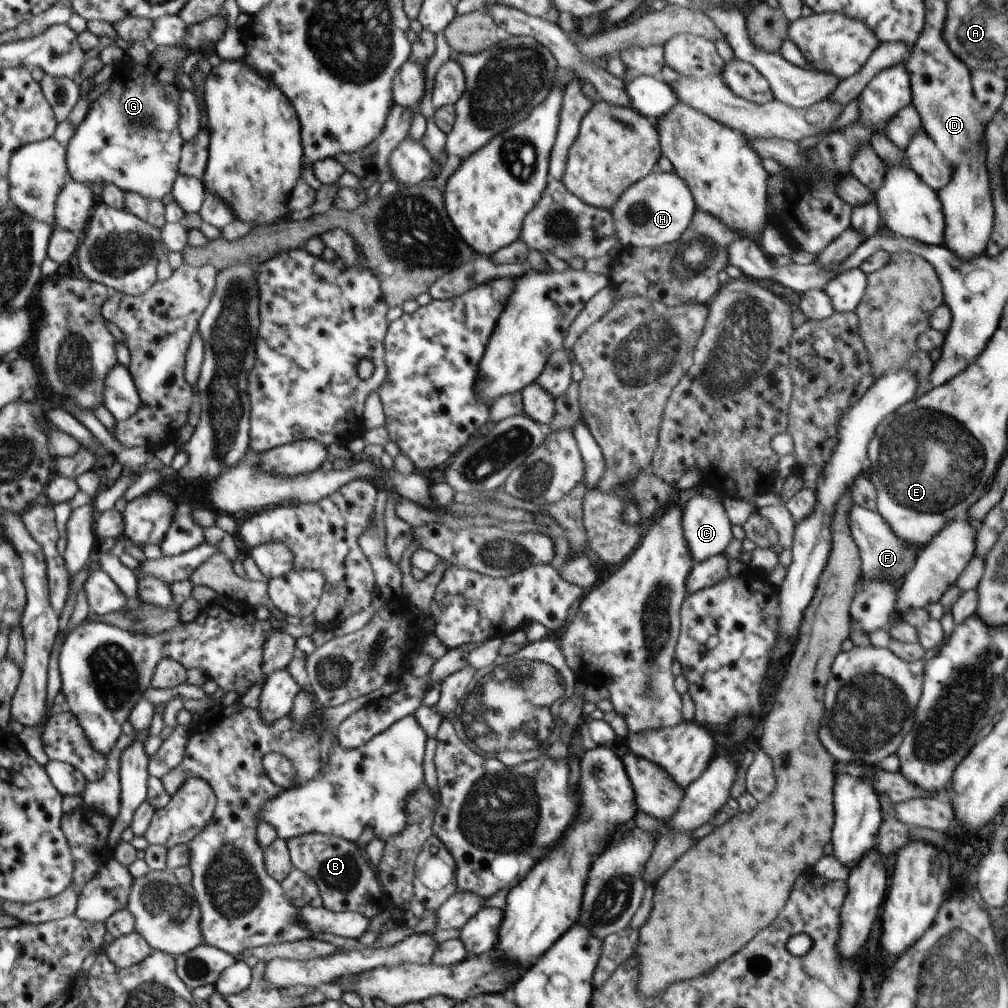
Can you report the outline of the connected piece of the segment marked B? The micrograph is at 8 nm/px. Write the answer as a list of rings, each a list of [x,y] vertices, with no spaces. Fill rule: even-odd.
[[[310,833],[287,840],[294,868],[314,880],[323,907],[332,912],[354,911],[369,919],[380,913],[383,888],[370,864],[362,857],[356,842],[322,833]]]

